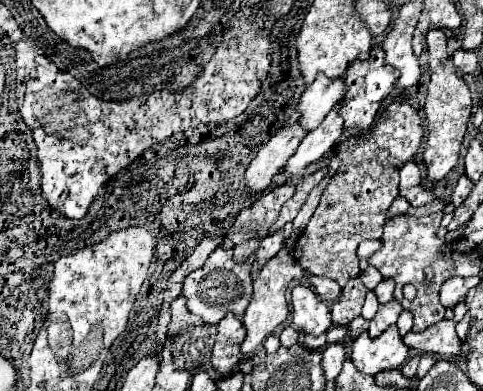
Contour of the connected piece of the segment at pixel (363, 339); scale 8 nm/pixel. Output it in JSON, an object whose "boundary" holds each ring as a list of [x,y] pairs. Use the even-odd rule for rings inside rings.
{"boundary":[[[392,325],[380,337],[372,339],[366,331],[354,339],[352,363],[364,375],[376,375],[384,369],[398,369],[406,363],[410,349],[404,345],[398,327]]]}

